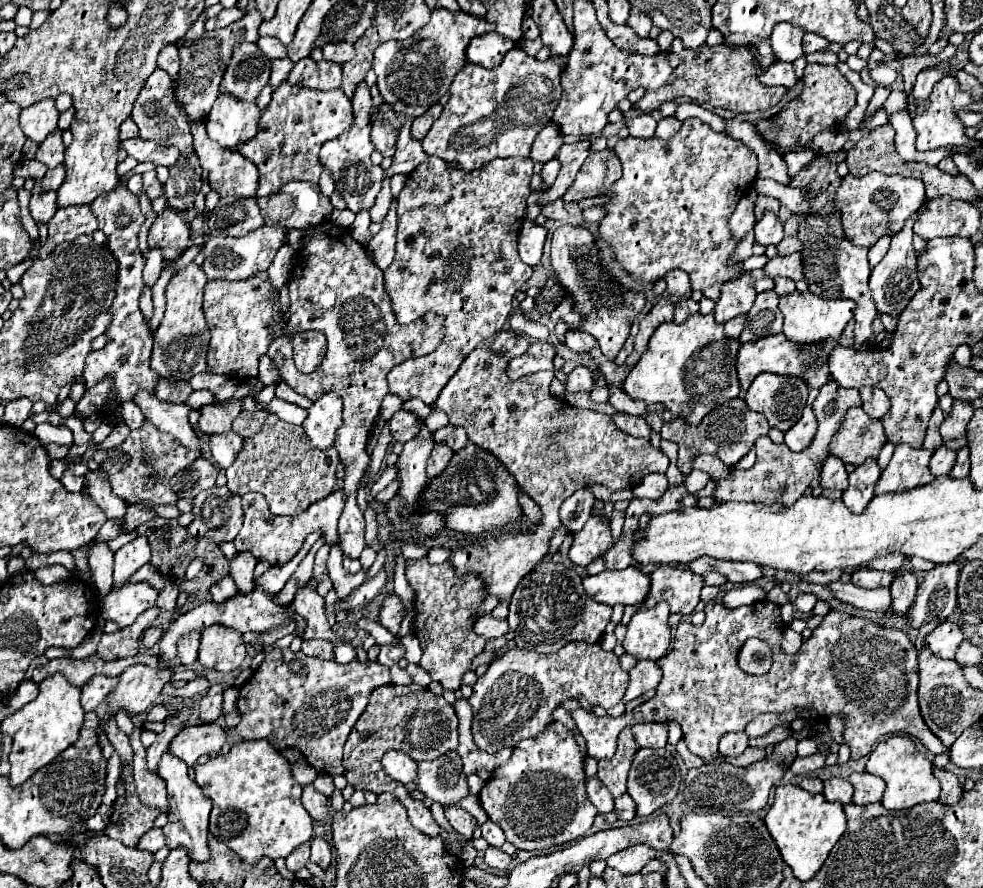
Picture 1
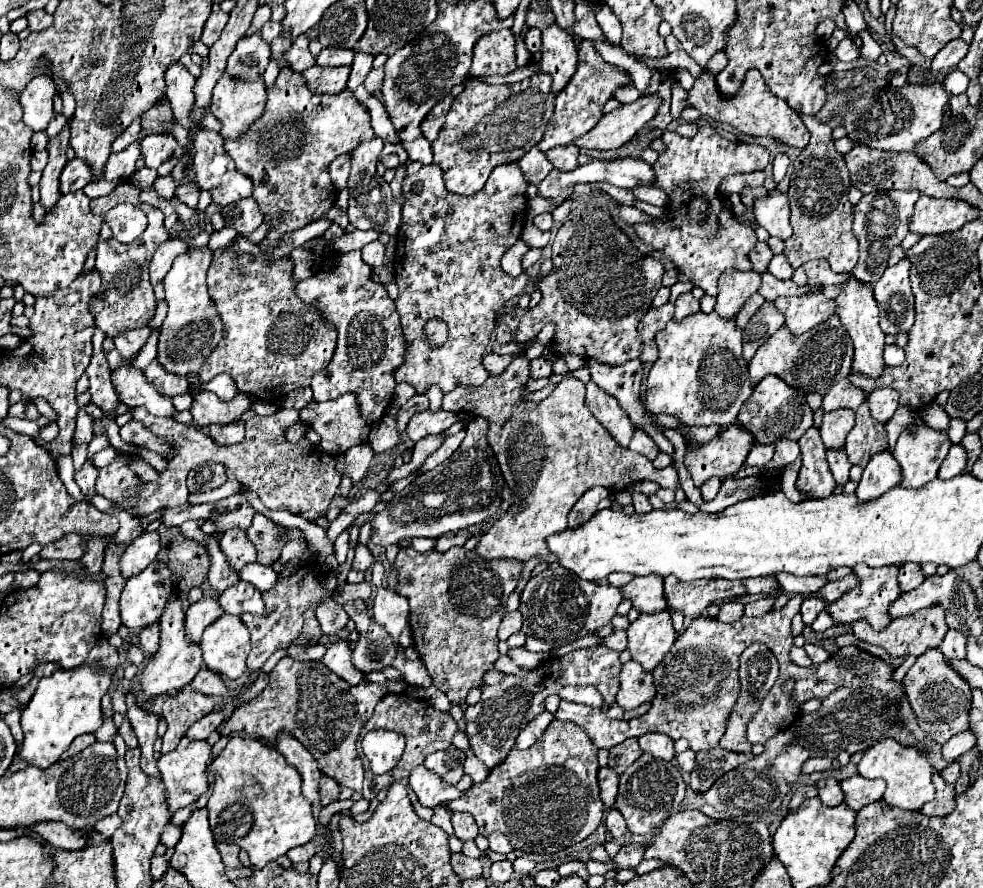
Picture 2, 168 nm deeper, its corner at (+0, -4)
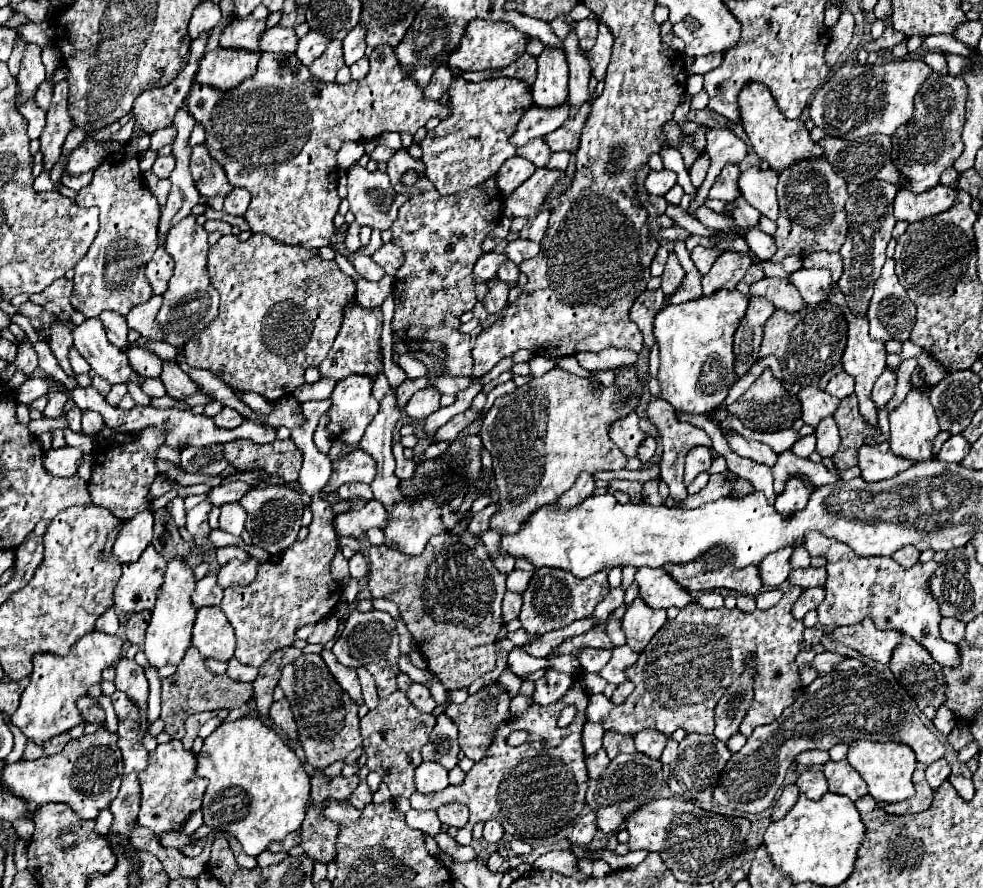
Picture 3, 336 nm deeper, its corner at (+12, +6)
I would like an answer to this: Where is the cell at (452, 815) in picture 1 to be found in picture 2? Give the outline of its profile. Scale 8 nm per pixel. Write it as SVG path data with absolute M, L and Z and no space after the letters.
M451 812L451 824L453 824L455 836L457 836L461 842L473 840L473 838L477 836L477 824L475 824L475 820L473 820L471 814Z

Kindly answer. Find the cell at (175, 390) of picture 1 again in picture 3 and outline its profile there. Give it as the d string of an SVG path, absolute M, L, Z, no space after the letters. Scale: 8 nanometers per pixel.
M133 346L131 350L127 350L127 358L129 358L129 366L133 366L133 370L137 370L137 374L141 374L145 378L159 378L163 360L157 354L153 354L151 350Z

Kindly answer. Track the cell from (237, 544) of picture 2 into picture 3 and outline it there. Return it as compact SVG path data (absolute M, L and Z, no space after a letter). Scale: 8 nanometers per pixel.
M239 502L223 504L221 506L221 516L219 516L219 524L221 524L219 530L239 536L243 526L245 526L245 518L247 518L247 514L245 514L245 510Z

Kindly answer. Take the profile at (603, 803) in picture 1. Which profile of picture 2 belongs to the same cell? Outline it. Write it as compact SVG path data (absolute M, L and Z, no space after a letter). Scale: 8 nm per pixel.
M599 768L599 788L601 788L601 802L605 810L611 810L615 806L615 798L617 798L617 784L619 784L619 776L611 770L611 768Z

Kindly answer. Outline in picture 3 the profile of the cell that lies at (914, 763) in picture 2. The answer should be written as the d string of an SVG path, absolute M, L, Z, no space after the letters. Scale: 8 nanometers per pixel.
M855 740L849 744L847 760L853 766L853 770L859 772L859 776L867 782L869 794L875 800L883 802L901 802L915 794L915 786L911 782L911 776L915 772L915 754L909 746L897 744L897 742L869 742L869 740Z

